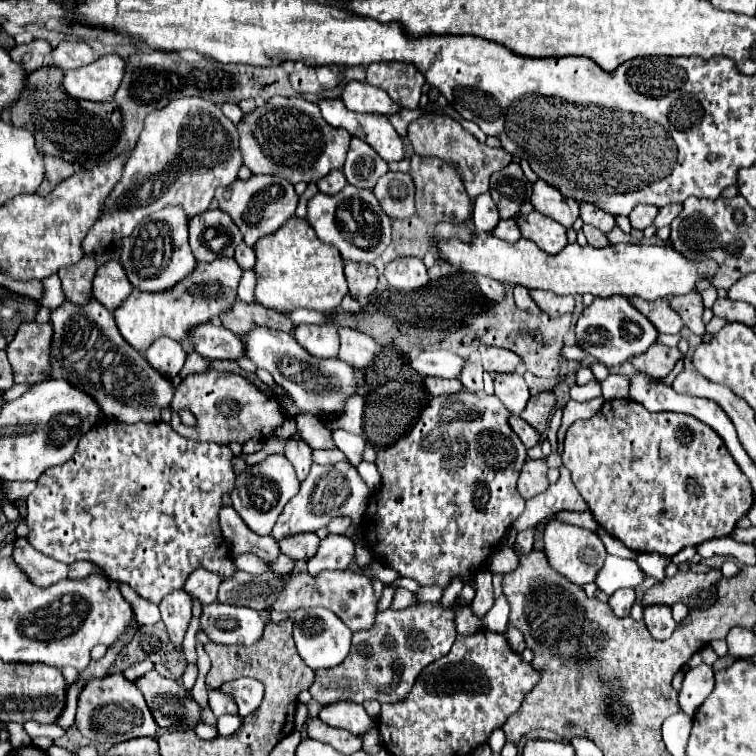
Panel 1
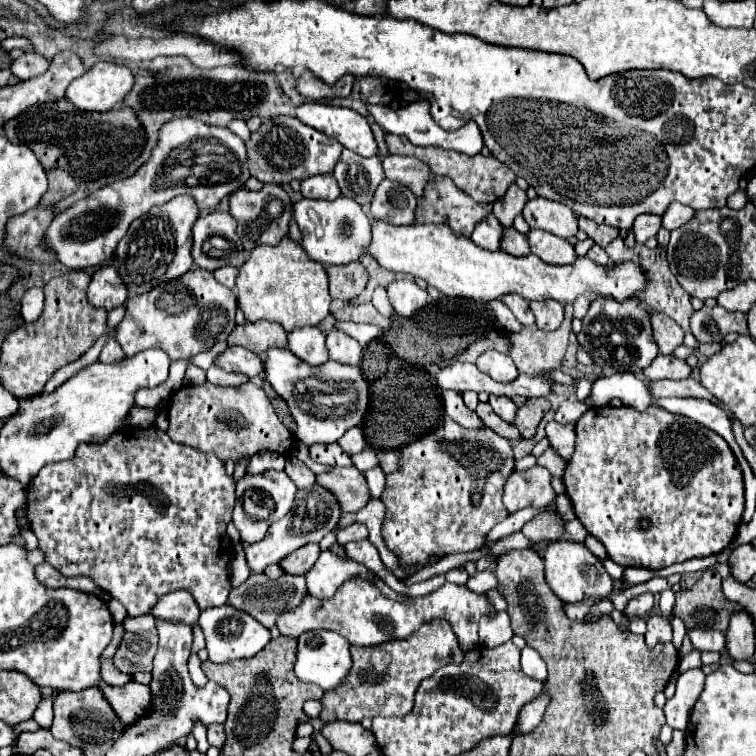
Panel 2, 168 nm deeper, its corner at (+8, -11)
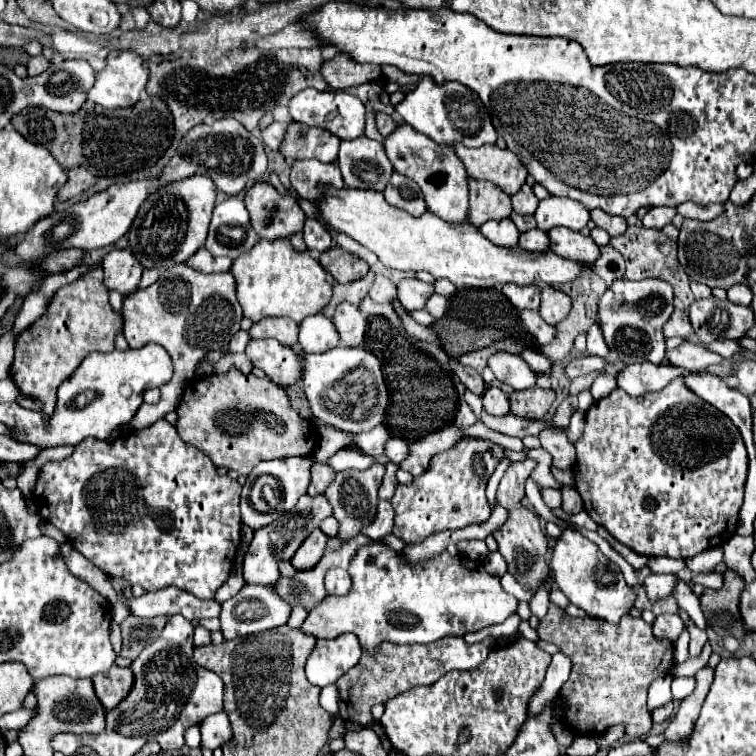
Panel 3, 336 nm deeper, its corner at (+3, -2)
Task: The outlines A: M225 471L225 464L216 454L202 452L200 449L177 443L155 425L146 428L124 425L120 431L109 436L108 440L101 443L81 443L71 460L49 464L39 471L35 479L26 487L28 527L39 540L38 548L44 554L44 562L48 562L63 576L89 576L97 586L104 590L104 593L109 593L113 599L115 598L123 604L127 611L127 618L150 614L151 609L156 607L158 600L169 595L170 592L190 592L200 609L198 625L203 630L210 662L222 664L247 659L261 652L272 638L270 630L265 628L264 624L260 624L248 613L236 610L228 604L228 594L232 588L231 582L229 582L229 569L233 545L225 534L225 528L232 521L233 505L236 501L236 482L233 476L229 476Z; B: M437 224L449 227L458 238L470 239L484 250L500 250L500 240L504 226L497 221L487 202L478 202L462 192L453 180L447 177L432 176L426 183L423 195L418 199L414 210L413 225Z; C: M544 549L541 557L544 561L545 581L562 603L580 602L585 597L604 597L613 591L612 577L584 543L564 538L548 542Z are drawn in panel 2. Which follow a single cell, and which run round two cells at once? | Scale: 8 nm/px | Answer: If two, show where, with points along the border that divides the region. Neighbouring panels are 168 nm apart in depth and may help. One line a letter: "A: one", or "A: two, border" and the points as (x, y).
A: two, border (227, 603), (206, 607), (200, 611)
B: two, border (491, 212), (475, 225), (470, 236)
C: one

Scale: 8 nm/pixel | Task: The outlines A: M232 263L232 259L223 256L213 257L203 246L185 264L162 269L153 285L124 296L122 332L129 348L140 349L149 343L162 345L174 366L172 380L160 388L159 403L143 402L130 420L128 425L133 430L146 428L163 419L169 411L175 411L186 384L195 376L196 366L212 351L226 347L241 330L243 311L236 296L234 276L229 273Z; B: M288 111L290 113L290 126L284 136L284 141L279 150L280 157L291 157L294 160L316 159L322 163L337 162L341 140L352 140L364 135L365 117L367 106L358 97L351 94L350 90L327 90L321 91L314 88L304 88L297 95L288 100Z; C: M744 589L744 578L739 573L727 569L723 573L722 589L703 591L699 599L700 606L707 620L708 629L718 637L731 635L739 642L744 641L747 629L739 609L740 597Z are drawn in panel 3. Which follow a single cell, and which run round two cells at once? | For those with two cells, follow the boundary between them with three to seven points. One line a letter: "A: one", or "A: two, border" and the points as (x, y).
A: two, border (185, 264), (207, 273), (228, 272)
B: two, border (291, 122), (297, 121), (308, 126), (323, 128), (341, 139)
C: one

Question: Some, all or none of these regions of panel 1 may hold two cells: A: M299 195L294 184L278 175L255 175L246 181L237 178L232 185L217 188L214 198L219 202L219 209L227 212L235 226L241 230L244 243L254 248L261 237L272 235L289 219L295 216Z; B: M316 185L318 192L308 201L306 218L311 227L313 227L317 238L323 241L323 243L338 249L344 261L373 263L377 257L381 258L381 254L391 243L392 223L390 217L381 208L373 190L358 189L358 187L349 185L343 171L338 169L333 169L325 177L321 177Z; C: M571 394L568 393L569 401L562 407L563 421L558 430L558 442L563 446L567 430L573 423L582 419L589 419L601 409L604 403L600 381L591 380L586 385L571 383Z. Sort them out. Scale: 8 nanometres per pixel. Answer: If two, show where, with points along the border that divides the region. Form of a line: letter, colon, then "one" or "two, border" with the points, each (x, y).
A: one
B: two, border (347, 183), (339, 192), (334, 194), (318, 192)
C: two, border (600, 397), (585, 401), (569, 399)

